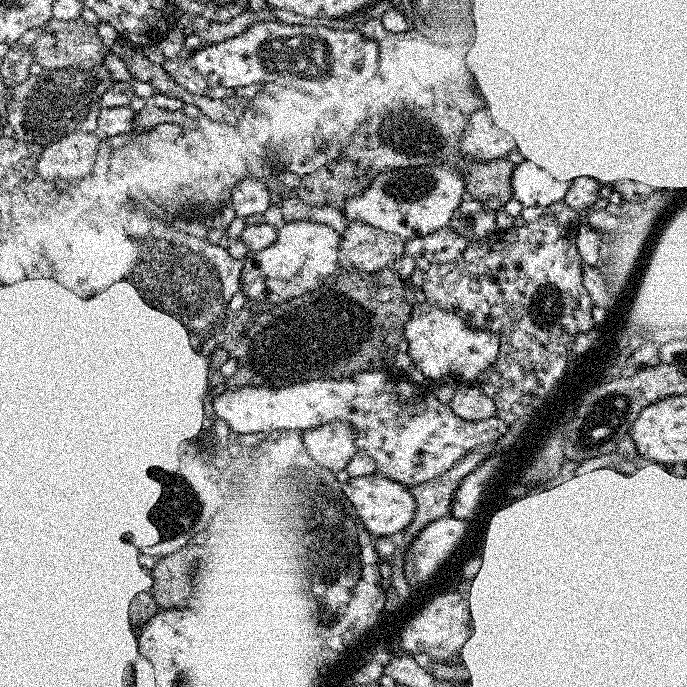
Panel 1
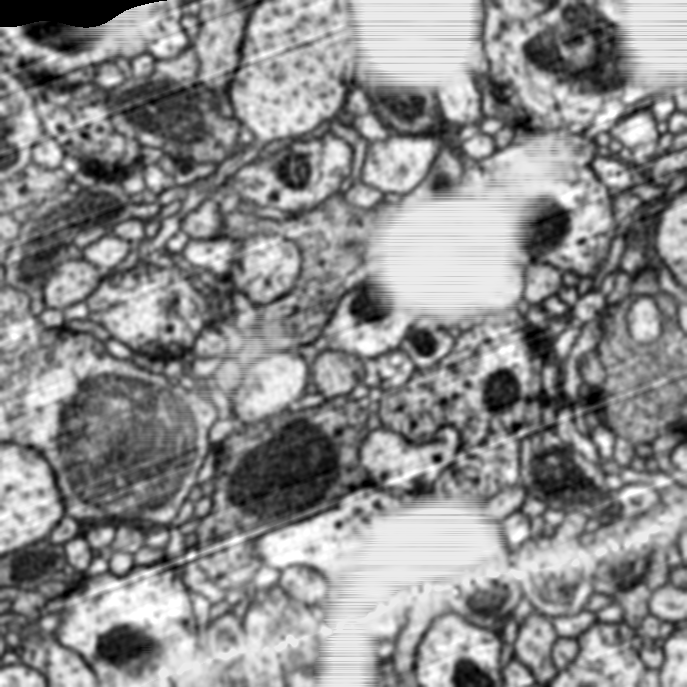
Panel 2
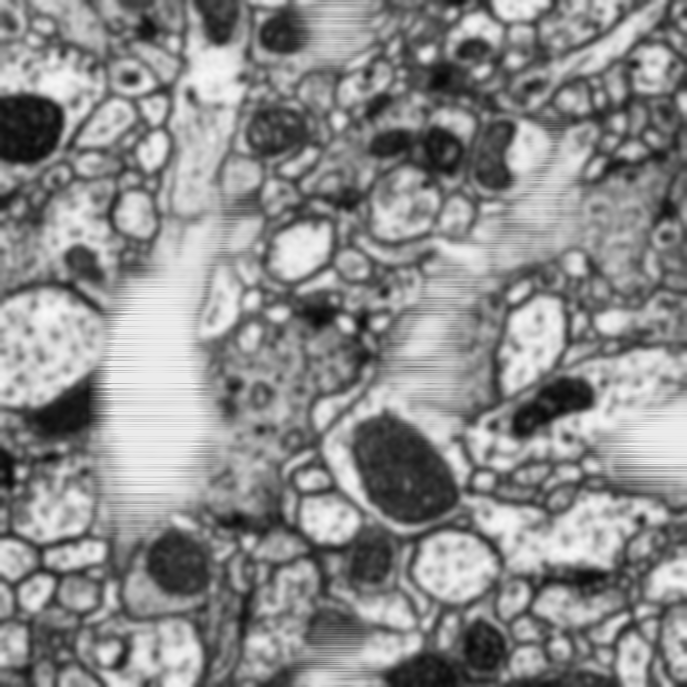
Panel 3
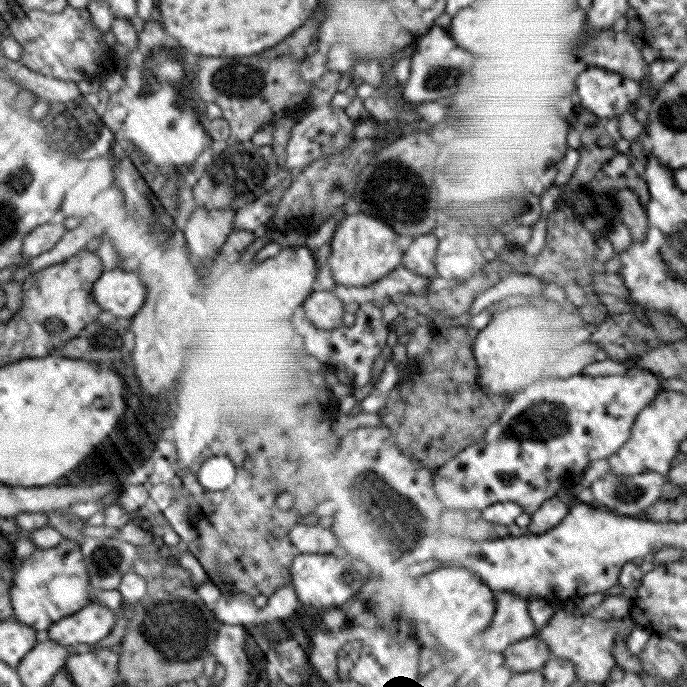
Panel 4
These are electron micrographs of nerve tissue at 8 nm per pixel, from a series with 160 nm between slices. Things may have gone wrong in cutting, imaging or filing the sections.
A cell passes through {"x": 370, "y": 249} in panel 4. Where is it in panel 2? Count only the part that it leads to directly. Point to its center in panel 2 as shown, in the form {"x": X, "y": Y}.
{"x": 373, "y": 319}

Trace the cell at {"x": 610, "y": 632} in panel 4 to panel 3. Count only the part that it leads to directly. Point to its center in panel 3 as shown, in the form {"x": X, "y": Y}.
{"x": 562, "y": 604}

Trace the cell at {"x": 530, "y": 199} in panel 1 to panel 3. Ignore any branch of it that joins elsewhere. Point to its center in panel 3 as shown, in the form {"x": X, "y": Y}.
{"x": 510, "y": 153}

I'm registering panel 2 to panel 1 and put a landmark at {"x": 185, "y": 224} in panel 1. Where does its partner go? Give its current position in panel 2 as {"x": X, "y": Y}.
{"x": 148, "y": 367}

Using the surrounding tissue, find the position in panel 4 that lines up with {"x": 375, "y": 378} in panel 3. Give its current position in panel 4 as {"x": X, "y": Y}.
{"x": 345, "y": 419}

